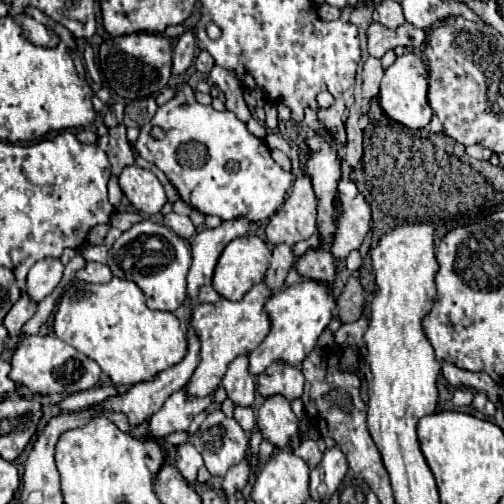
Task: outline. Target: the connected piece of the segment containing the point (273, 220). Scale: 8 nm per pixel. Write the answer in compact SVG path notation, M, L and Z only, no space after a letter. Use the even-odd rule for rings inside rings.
M306 175L294 181L292 193L284 205L270 217L266 225L266 239L272 245L294 245L316 233L316 193Z

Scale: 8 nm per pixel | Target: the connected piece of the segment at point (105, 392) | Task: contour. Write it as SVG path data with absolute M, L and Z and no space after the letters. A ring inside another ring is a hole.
M94 387L94 389L88 389L88 391L80 391L80 393L74 393L74 395L68 395L64 397L58 407L62 411L78 411L78 409L84 409L84 407L90 407L90 405L96 405L112 395L116 395L118 389L116 387Z

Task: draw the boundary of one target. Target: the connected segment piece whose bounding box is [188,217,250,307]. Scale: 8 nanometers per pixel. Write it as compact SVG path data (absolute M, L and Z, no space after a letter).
M236 217L232 221L222 221L216 229L204 229L192 239L192 267L188 273L188 297L190 305L198 305L196 295L202 285L212 283L216 261L222 253L222 249L236 237L246 235L250 229L250 221L244 221L244 217Z

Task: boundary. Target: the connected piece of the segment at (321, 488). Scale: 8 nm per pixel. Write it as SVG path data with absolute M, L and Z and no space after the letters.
M332 447L324 453L322 463L310 471L310 495L320 501L328 503L332 493L338 489L340 481L344 479L348 469L346 457L338 447Z

